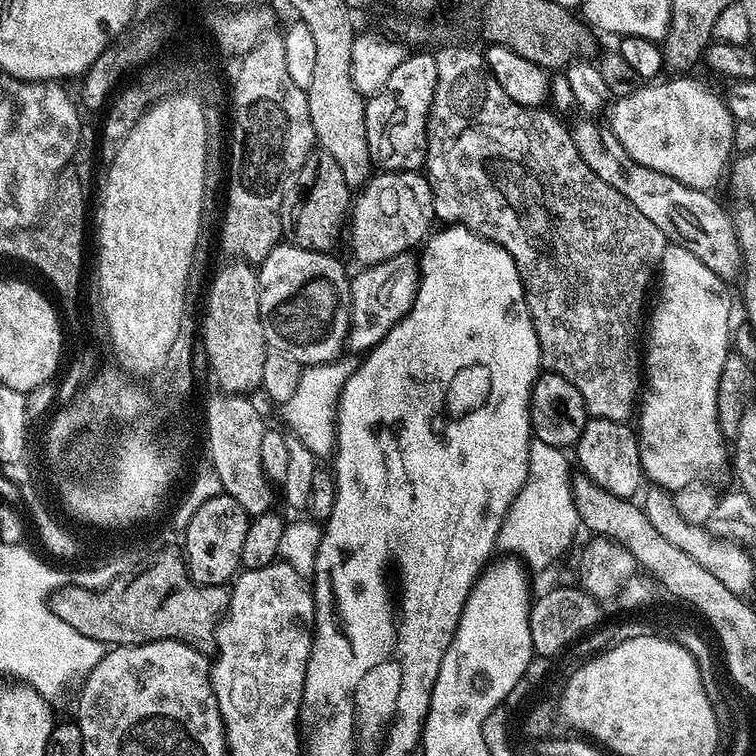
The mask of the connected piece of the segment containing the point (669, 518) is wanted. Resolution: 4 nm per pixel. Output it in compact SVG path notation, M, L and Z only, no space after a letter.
M649 487L649 492L642 500L642 507L646 518L673 546L678 546L685 554L690 554L695 562L698 562L703 569L710 571L714 577L720 578L727 590L732 590L739 594L745 593L745 588L752 576L752 565L754 560L748 555L739 544L733 543L725 537L713 534L705 525L692 525L682 518L673 500L671 491Z

